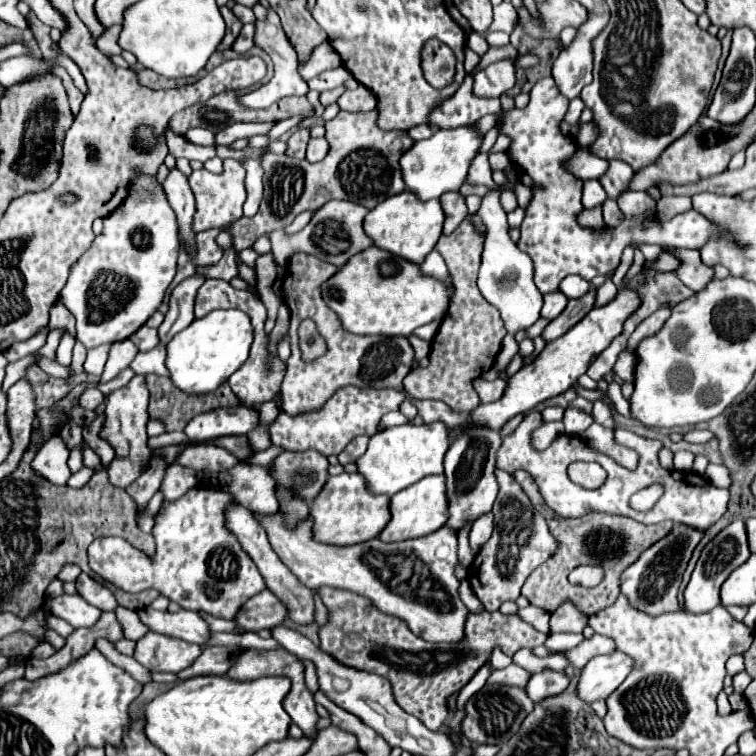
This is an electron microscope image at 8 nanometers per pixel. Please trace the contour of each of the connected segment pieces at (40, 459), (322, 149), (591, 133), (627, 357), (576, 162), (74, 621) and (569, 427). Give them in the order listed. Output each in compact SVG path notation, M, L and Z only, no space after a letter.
M55 435L55 439L47 441L37 451L35 459L31 461L31 469L53 485L65 485L71 475L67 469L67 457L69 457L69 451L65 443L61 441L59 435Z
M317 137L317 139L311 139L309 141L309 147L307 147L307 159L309 161L321 161L329 151L329 145L325 141L325 137Z
M593 121L581 123L581 125L579 125L579 133L577 133L577 143L585 149L585 147L589 147L591 143L597 141L597 135L599 135L599 129L597 129L597 125L595 125Z
M623 349L623 353L619 355L617 363L615 363L615 373L623 379L623 381L633 381L633 369L635 369L635 357L629 353L629 349Z
M577 153L577 157L573 157L573 161L569 161L569 169L573 169L573 173L577 173L583 181L599 179L607 173L609 161L603 161L591 153Z
M63 593L55 599L49 599L47 609L51 615L57 615L57 617L65 619L67 623L71 623L75 629L77 627L91 627L101 617L101 609L87 603L81 595Z
M567 407L565 409L565 433L573 433L573 435L581 435L587 427L593 423L593 417L589 413L585 413L583 409L577 407Z

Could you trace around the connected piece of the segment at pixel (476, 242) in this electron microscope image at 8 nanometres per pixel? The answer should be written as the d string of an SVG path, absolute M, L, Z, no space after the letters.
M471 215L465 221L461 221L461 225L451 235L443 235L437 241L435 249L441 253L449 267L455 285L455 297L435 339L431 341L429 367L411 369L411 373L403 381L405 391L411 397L443 401L457 413L469 413L479 405L479 395L475 393L471 383L495 365L495 357L505 337L505 325L497 309L493 309L493 305L489 305L477 289L483 241L485 237L481 231L477 231L475 223L471 221Z

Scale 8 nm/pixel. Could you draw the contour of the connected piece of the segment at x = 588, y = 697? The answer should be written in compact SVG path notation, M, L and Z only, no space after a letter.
M617 651L609 655L593 657L581 669L581 675L577 681L579 699L593 703L609 697L609 693L613 693L621 685L621 681L625 681L625 677L629 675L631 663L633 661L629 661L629 657Z

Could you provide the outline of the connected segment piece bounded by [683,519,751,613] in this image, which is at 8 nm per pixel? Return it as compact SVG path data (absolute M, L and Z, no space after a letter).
M733 521L731 525L727 525L723 531L717 533L715 539L711 539L705 549L701 551L701 557L691 573L691 581L685 589L685 603L683 609L687 613L707 613L711 609L715 609L719 605L719 589L723 585L723 581L739 567L747 561L749 557L749 547L747 547L747 533L745 533L745 523L743 521Z

